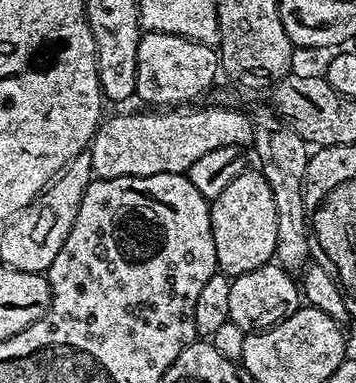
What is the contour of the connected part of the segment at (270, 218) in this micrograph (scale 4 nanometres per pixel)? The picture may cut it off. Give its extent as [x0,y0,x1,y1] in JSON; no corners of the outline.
[210,170,277,277]

